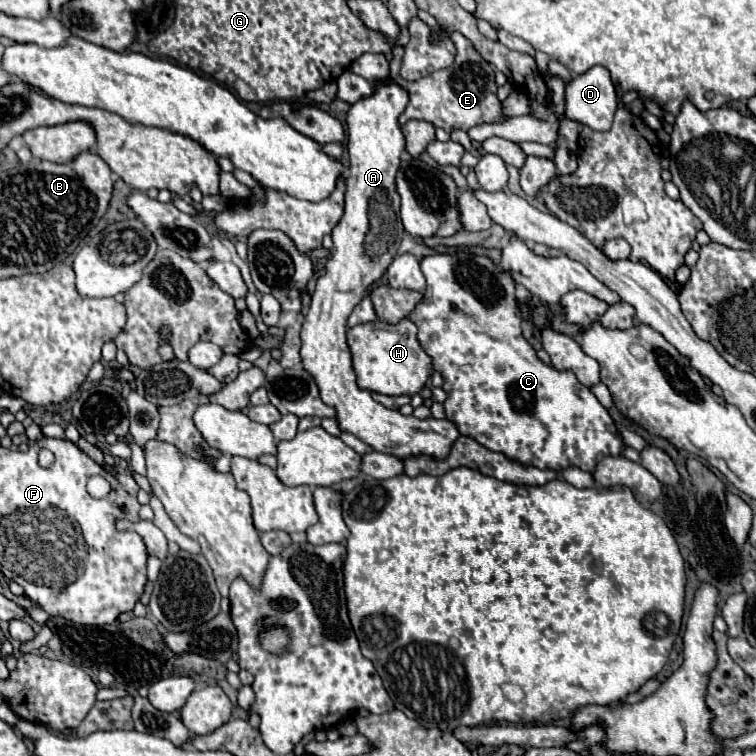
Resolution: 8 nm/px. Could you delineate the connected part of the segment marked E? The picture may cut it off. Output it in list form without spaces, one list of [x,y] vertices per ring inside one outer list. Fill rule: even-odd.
[[[449,32],[449,38],[453,40],[453,44],[457,48],[455,62],[451,68],[433,72],[429,76],[429,80],[415,80],[415,82],[403,80],[399,74],[403,48],[393,48],[391,78],[409,92],[409,104],[399,118],[401,124],[405,124],[407,120],[425,120],[425,122],[433,124],[435,128],[443,128],[445,132],[451,132],[451,130],[469,130],[477,124],[499,122],[505,118],[501,114],[499,98],[495,96],[497,86],[495,86],[493,66],[479,56],[479,52],[473,48],[473,44],[463,34]]]

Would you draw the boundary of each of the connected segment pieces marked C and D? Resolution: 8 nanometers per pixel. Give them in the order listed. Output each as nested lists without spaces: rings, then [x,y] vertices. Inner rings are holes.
[[[463,250],[453,256],[427,256],[421,260],[421,270],[427,278],[427,292],[409,318],[419,326],[419,340],[433,358],[433,368],[445,378],[443,390],[449,392],[443,404],[445,416],[463,436],[471,436],[487,450],[503,452],[519,464],[555,472],[563,472],[569,466],[593,472],[601,458],[623,456],[625,442],[607,408],[599,404],[587,386],[579,384],[573,372],[559,372],[541,362],[525,340],[521,318],[515,314],[515,282],[507,272],[489,258]],[[451,304],[457,306],[457,312],[451,310]]]
[[[603,66],[573,76],[565,88],[565,114],[593,130],[609,130],[615,110],[617,92],[611,74]]]

